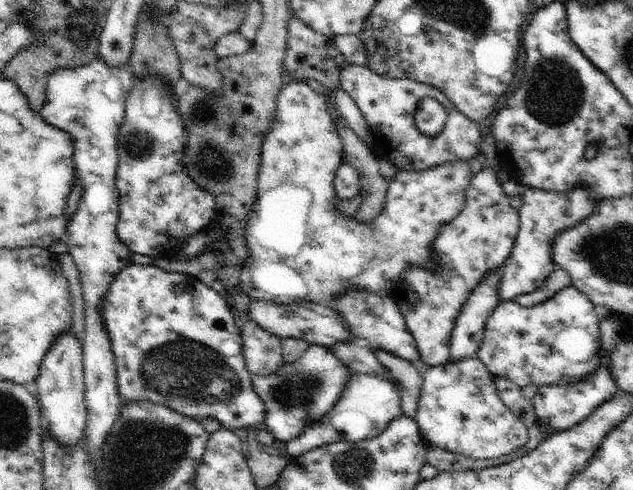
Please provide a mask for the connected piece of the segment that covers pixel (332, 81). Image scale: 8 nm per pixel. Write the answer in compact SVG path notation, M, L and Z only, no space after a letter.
M293 16L287 22L287 50L286 57L283 60L283 84L291 84L291 82L306 82L308 80L317 80L326 88L328 104L338 110L333 96L337 90L341 90L340 74L349 67L349 62L345 60L345 56L335 48L333 44L333 36L321 36L317 32L313 32L303 20Z

